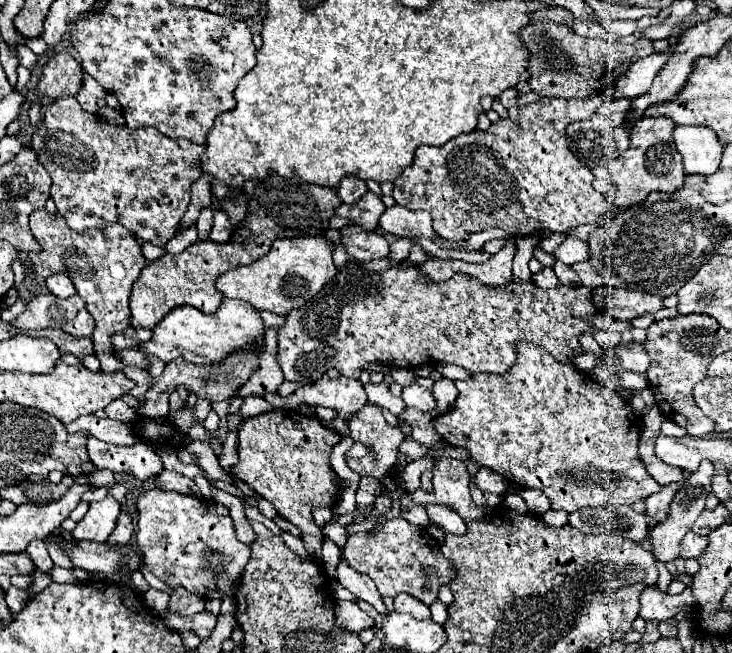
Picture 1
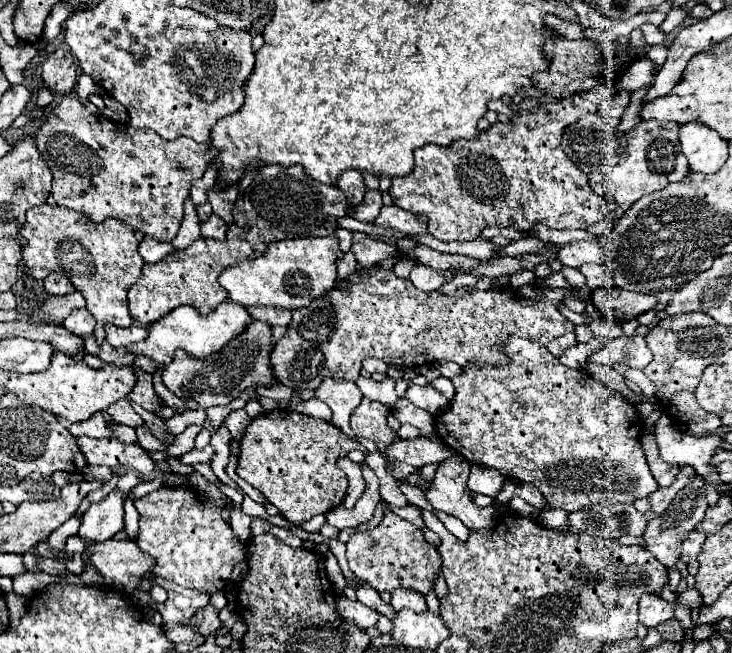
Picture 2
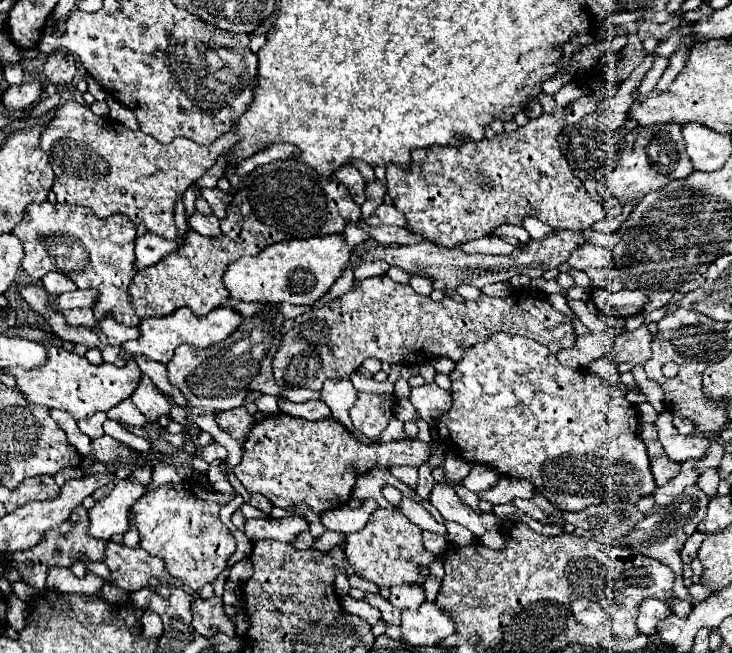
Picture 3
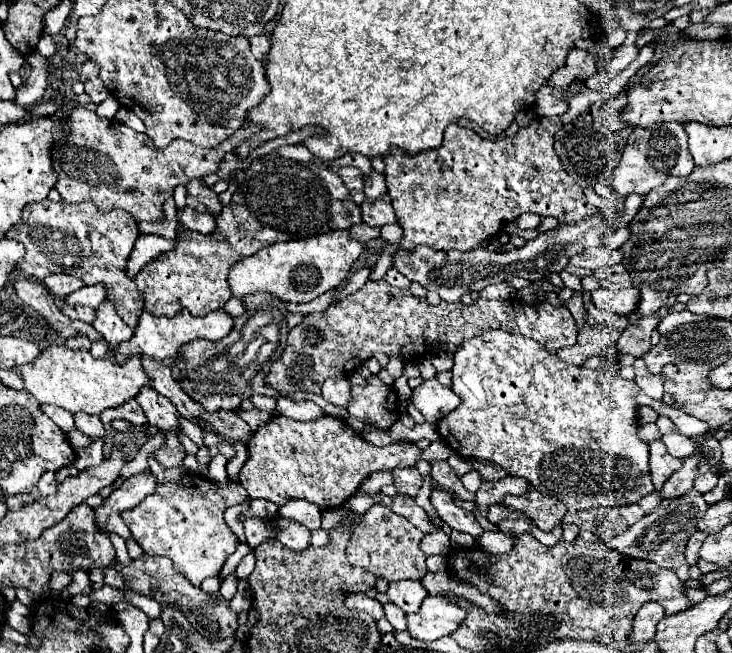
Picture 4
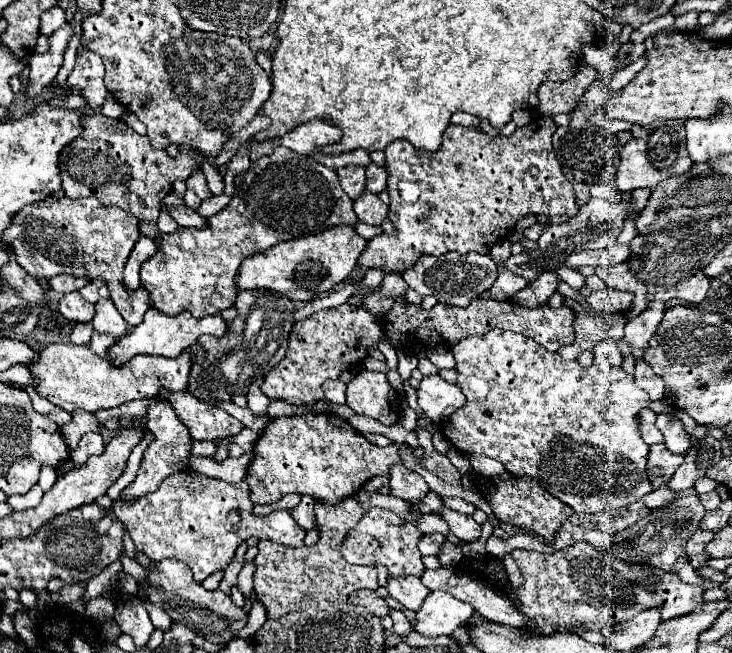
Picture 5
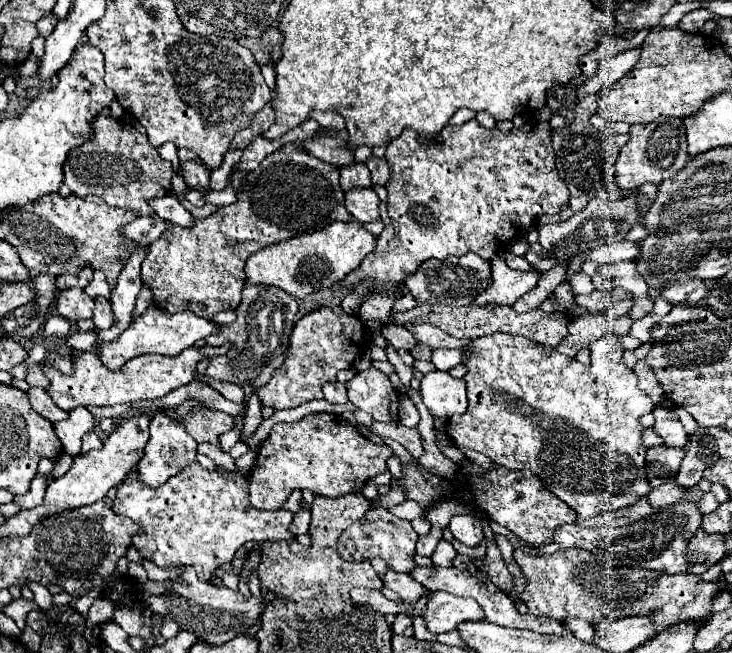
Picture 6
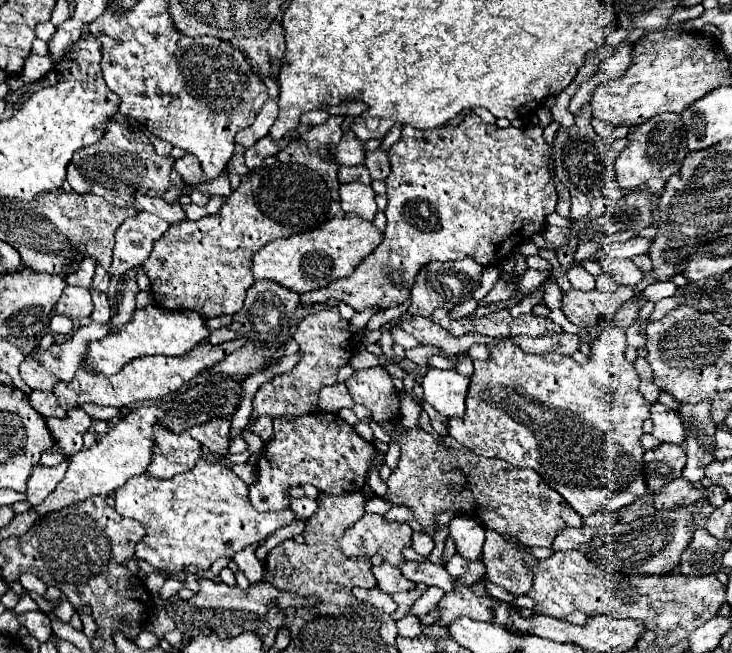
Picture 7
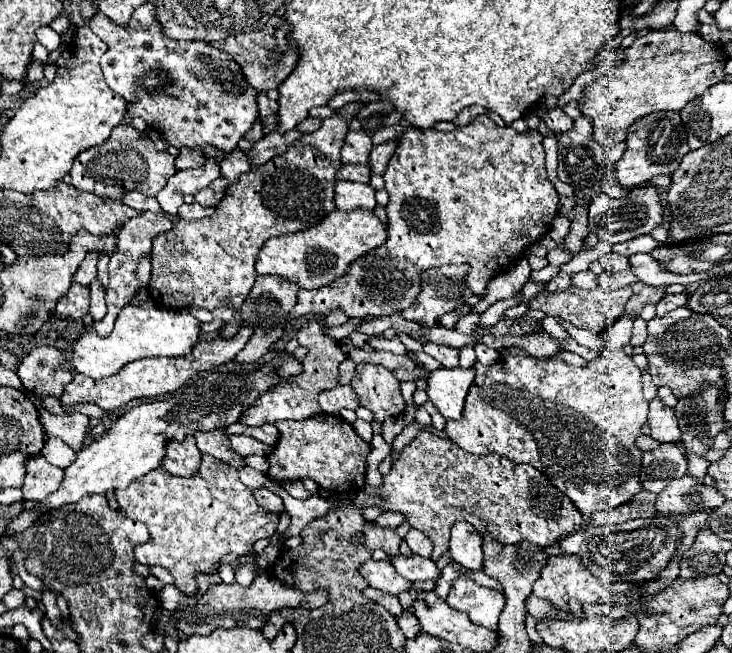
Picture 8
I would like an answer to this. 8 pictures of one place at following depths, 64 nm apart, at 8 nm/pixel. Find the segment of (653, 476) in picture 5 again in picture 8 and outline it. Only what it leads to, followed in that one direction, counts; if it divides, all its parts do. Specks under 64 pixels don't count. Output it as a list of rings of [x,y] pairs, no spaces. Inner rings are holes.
[[[660,444],[656,450],[642,454],[640,480],[644,490],[660,492],[668,480],[686,474],[686,452],[678,444]]]

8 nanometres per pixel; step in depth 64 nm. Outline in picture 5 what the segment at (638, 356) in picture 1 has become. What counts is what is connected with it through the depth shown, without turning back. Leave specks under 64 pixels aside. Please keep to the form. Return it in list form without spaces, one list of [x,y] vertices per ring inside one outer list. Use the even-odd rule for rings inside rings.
[[[652,302],[648,310],[644,310],[640,316],[628,320],[624,328],[624,342],[630,348],[648,348],[648,340],[654,336],[662,316],[664,316],[664,302]]]

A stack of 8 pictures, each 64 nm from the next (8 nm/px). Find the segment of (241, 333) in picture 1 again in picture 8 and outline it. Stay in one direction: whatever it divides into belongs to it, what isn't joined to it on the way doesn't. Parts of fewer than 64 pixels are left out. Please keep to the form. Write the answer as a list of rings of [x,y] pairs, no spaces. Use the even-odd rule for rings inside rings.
[[[154,302],[142,306],[124,306],[116,318],[116,326],[108,338],[96,334],[82,334],[74,344],[72,366],[76,372],[90,378],[104,378],[116,374],[128,362],[148,358],[148,356],[184,356],[192,352],[192,346],[200,340],[200,320],[194,318],[188,310],[170,310],[160,308]]]

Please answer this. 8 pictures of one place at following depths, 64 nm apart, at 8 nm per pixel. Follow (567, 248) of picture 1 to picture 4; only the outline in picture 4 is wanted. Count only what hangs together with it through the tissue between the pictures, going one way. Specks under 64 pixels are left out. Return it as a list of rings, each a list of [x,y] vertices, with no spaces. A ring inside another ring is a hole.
[[[602,246],[602,248],[586,248],[582,254],[572,256],[570,264],[582,266],[582,268],[588,268],[588,270],[598,270],[598,268],[604,268],[604,266],[614,266],[620,260],[622,260],[620,250],[612,250],[608,246]]]

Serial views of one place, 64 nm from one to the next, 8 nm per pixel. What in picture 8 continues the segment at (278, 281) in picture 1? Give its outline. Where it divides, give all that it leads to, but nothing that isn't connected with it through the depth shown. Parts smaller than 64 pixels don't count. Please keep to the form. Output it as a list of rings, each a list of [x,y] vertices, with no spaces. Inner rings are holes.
[[[336,210],[328,214],[318,226],[286,234],[282,238],[270,238],[256,258],[256,272],[260,276],[282,276],[284,280],[294,282],[304,290],[314,290],[324,284],[328,286],[332,280],[344,276],[354,260],[384,244],[386,236],[386,226],[380,224],[374,212]]]

